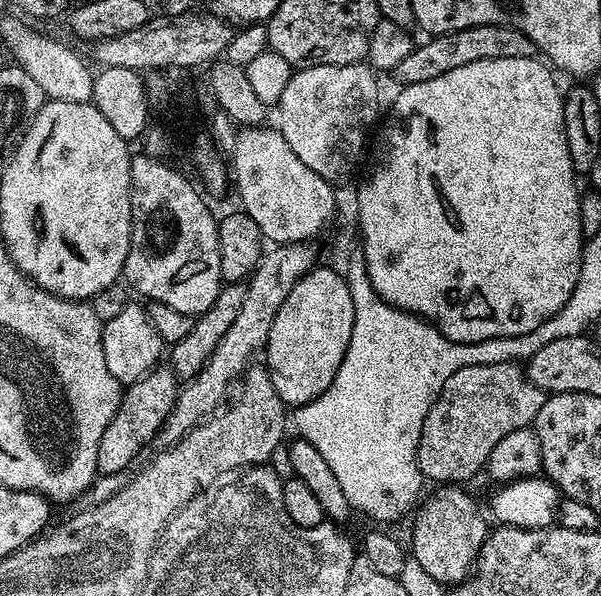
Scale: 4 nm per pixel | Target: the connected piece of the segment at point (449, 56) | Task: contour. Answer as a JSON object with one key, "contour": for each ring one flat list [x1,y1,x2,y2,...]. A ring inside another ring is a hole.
{"contour":[[483,24,475,28,463,28,446,34,434,34,424,39,426,42,414,45,411,56,405,57,397,66,395,77,401,84,423,84,423,80,435,80,443,72,451,72,451,68,463,68,463,64,471,64,475,60,499,60,500,58,534,57,533,42,523,32,510,26]]}

